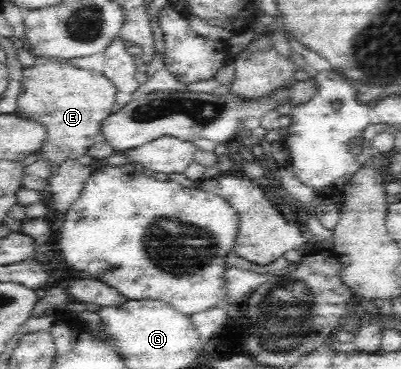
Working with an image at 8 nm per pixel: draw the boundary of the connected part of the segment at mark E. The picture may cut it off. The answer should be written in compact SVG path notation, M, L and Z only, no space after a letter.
M40 61L32 67L23 69L21 79L23 91L18 95L16 114L20 118L36 121L45 127L47 137L41 150L44 159L52 163L53 171L59 161L67 157L77 157L87 153L87 149L100 137L103 120L113 113L117 88L101 72L85 70L69 63L57 61Z

